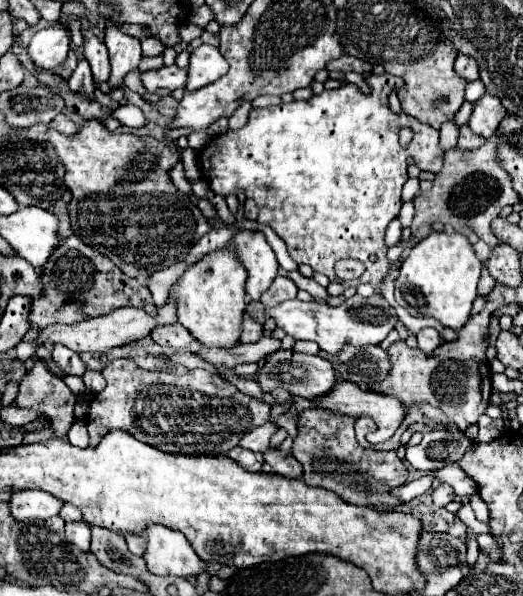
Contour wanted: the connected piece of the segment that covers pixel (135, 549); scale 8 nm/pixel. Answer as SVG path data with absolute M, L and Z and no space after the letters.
M125 535L125 541L127 541L127 547L133 555L143 555L145 541L143 541L141 535Z

